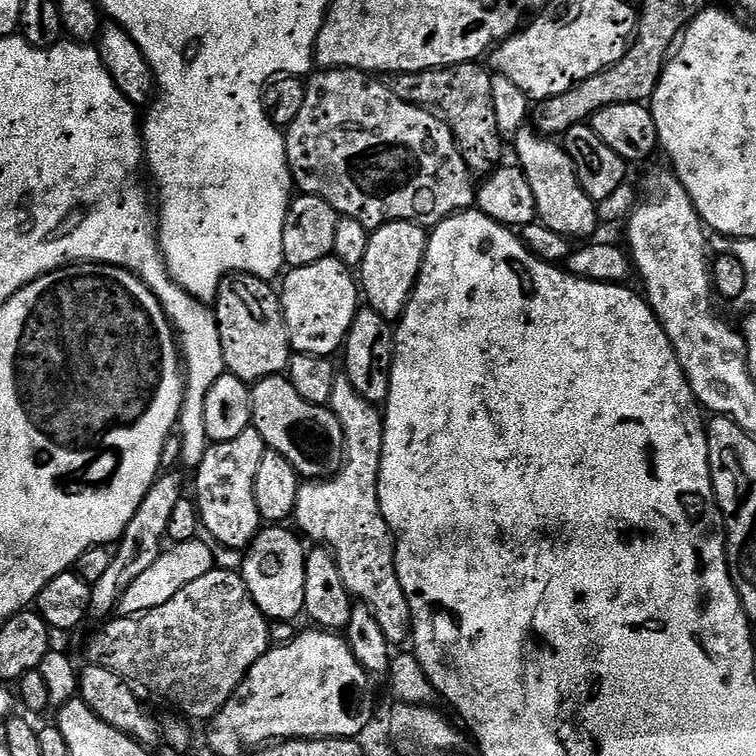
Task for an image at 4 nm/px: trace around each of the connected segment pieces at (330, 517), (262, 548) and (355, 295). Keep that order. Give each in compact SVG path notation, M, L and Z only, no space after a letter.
M343 374L337 375L334 394L330 394L327 407L331 408L342 426L344 465L334 476L301 483L294 513L295 527L309 541L312 539L313 545L323 546L332 553L346 590L363 607L372 611L389 645L407 645L412 634L412 611L410 602L406 602L402 582L398 582L394 537L388 529L378 498L384 445L381 409L366 402L366 398L354 390Z
M288 526L261 527L260 531L256 533L256 537L252 539L252 543L243 553L245 556L242 575L248 592L262 610L262 614L272 622L292 622L296 620L296 615L301 615L304 612L305 541L291 527L289 528Z
M329 258L314 262L314 266L291 269L283 280L284 288L279 289L280 304L284 308L284 321L293 353L335 357L335 352L337 355L343 349L350 322L354 322L362 304L353 269L346 267L341 260Z

